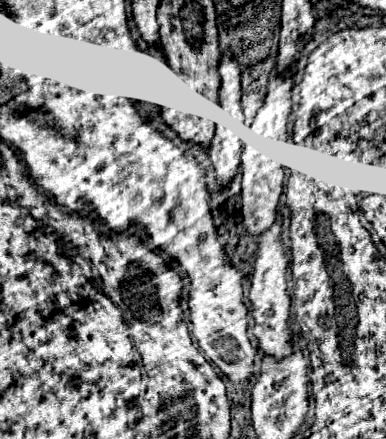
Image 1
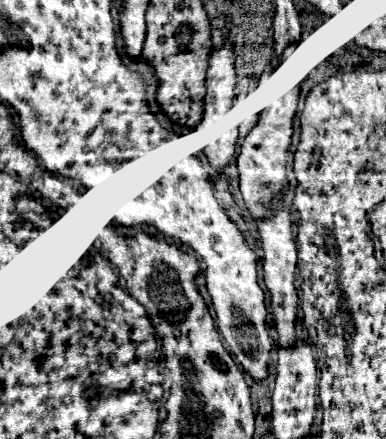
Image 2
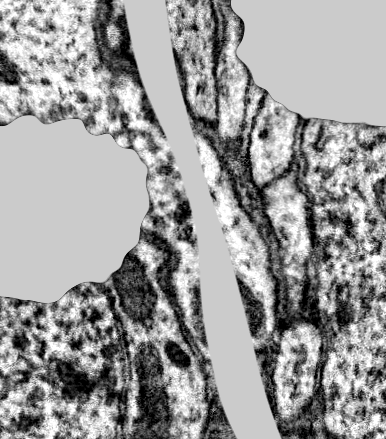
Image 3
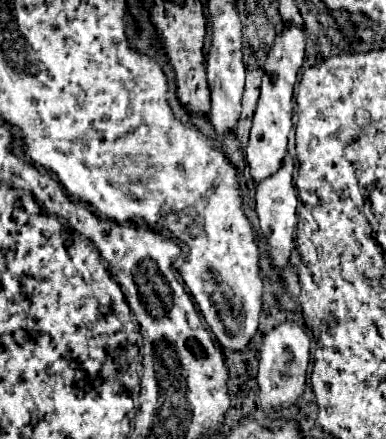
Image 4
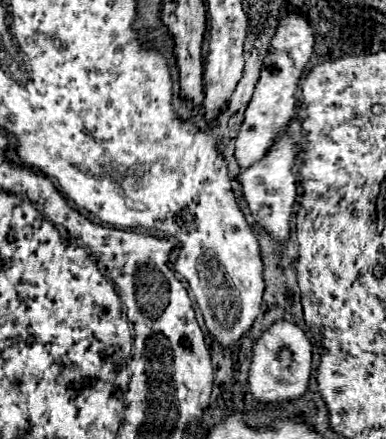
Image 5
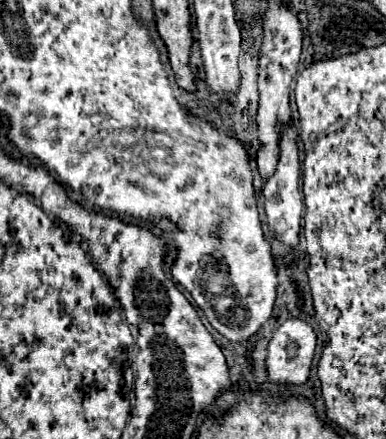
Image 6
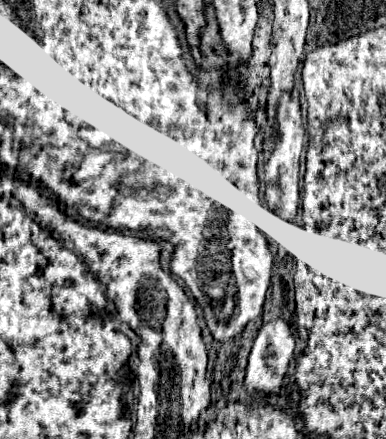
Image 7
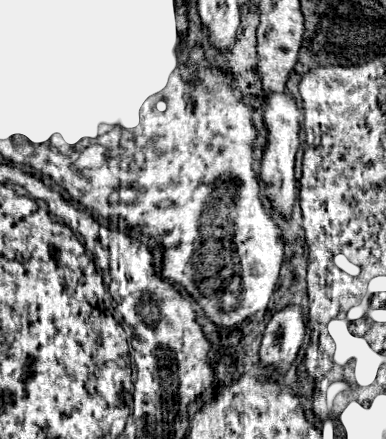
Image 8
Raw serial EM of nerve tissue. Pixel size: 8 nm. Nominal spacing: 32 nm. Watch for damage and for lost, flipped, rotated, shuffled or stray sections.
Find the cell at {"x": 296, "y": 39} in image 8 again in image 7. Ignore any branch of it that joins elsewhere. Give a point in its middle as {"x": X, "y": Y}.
{"x": 291, "y": 12}

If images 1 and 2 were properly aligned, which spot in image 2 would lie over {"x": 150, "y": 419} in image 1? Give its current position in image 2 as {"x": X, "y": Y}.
{"x": 176, "y": 424}

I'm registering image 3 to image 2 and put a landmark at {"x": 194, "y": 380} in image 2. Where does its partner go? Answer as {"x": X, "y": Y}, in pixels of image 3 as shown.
{"x": 152, "y": 372}

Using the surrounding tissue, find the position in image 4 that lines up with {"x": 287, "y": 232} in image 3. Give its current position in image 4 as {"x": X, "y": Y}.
{"x": 274, "y": 236}

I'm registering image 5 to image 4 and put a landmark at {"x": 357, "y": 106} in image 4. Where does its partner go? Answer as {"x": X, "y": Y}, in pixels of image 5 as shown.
{"x": 372, "y": 99}

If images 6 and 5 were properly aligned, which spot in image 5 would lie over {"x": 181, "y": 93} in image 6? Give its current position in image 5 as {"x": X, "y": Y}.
{"x": 183, "y": 91}

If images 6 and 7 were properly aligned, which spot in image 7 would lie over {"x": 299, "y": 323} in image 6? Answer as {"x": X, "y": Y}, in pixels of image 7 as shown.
{"x": 280, "y": 328}

